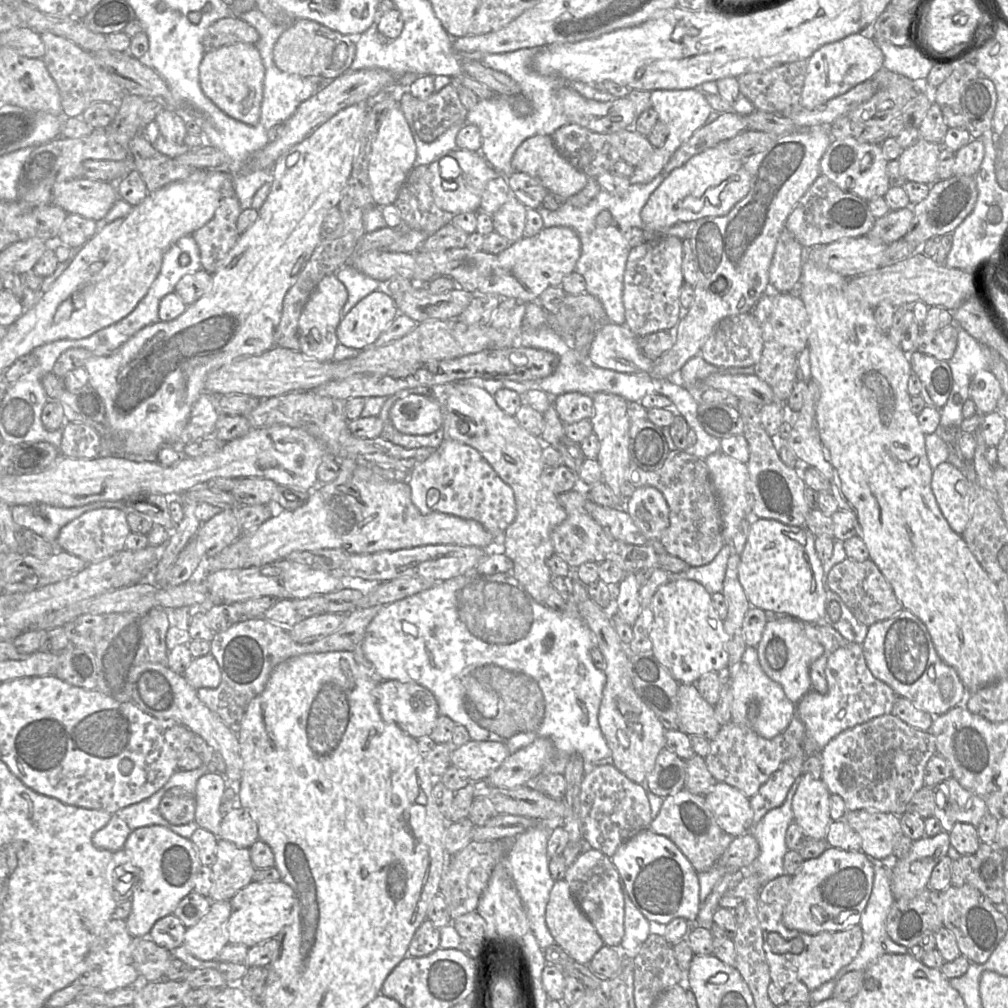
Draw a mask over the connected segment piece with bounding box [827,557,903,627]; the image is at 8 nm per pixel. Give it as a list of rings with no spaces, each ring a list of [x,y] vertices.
[[[847,557],[832,567],[827,576],[827,583],[829,588],[843,600],[855,618],[868,627],[889,619],[903,609],[892,586],[870,559],[858,562]]]

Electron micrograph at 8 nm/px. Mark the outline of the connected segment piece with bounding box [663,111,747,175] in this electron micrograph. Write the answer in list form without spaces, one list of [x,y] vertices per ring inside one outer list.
[[[723,112],[712,123],[704,124],[681,145],[664,168],[669,174],[675,168],[683,166],[691,157],[709,148],[725,142],[747,129],[746,117],[732,112]]]

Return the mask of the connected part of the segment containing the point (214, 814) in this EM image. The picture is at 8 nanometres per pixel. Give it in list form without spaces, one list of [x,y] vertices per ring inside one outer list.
[[[206,773],[198,779],[194,793],[196,802],[194,821],[198,827],[210,831],[217,837],[223,818],[220,805],[227,786],[228,781],[223,774]]]

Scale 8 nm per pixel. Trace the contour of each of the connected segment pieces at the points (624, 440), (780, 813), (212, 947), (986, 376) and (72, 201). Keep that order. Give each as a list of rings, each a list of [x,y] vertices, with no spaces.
[[[598,392],[592,395],[593,416],[590,422],[593,433],[599,441],[599,452],[596,460],[601,471],[602,480],[610,488],[613,494],[622,501],[621,485],[626,481],[626,470],[631,462],[629,452],[629,417],[627,414],[628,402],[619,395]]]
[[[799,779],[792,784],[784,803],[767,812],[751,829],[751,834],[759,844],[760,853],[748,868],[764,883],[785,875],[783,859],[788,851],[785,836],[789,825],[794,822],[792,799],[798,784]]]
[[[228,900],[211,902],[207,913],[192,927],[186,928],[183,945],[195,958],[202,961],[216,960],[221,950],[229,943],[227,924],[231,914]]]
[[[989,369],[974,374],[969,385],[969,398],[977,408],[977,413],[986,415],[996,410],[997,401],[1003,394],[995,375]]]
[[[82,177],[56,183],[51,203],[68,214],[98,222],[107,215],[118,198],[115,183]]]

